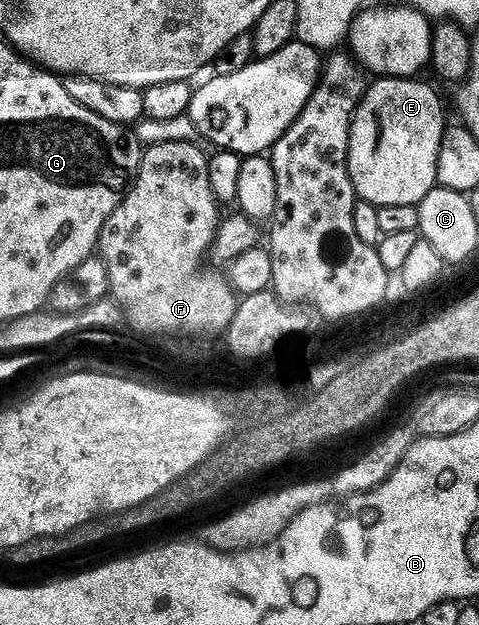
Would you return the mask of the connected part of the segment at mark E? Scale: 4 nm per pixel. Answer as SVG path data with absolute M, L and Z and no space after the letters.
M381 77L377 84L366 90L361 104L353 114L353 124L349 134L349 176L358 200L365 200L374 207L387 205L418 206L425 200L427 193L438 186L437 162L439 149L447 130L445 111L441 99L425 83L417 83L416 78L395 79Z

